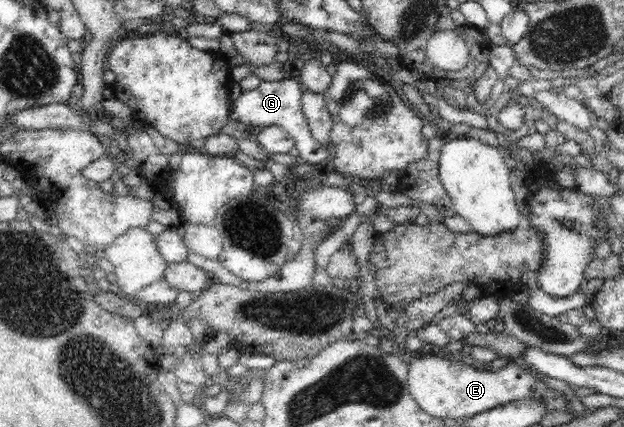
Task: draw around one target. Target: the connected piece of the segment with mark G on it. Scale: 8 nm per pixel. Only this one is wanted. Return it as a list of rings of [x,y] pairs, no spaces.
[[[289,76],[280,81],[261,80],[260,85],[254,91],[246,91],[240,95],[240,99],[233,101],[229,110],[230,123],[244,123],[244,125],[254,126],[280,126],[295,141],[294,152],[298,154],[299,165],[302,168],[311,165],[319,165],[325,159],[329,159],[331,147],[318,142],[306,121],[301,105],[304,87],[297,76]]]

